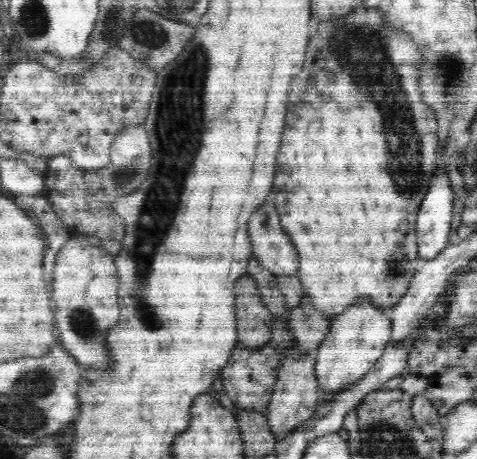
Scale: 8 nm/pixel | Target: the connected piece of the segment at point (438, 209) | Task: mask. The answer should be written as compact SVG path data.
M446 173L433 175L430 189L420 205L415 223L418 235L418 263L424 264L440 256L449 245L452 231L454 193Z

